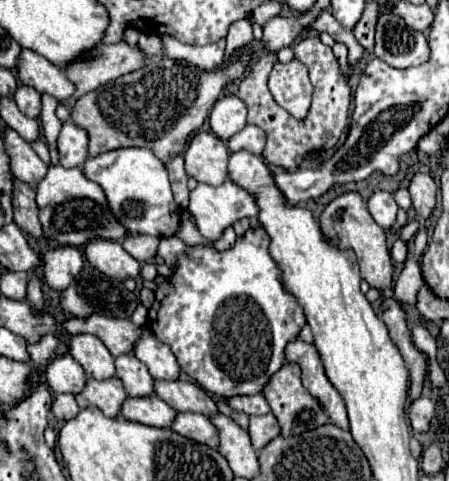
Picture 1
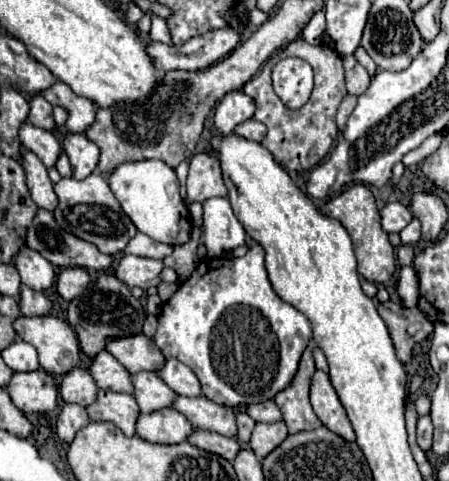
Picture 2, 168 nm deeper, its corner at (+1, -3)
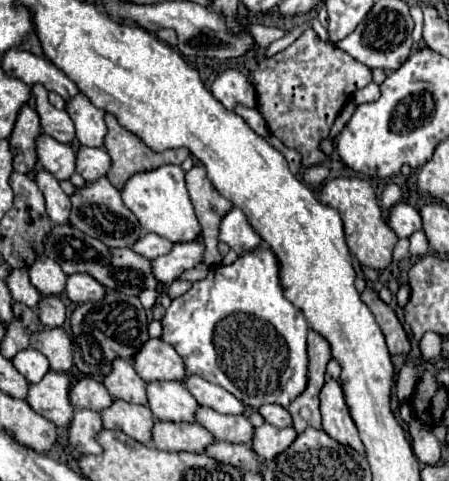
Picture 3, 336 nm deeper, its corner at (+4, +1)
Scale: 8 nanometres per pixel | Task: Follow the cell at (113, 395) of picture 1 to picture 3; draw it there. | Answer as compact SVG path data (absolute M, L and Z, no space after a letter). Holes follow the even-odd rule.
M115 400L111 408L101 412L101 416L105 428L121 430L141 444L151 444L151 424L155 424L155 416L147 406Z

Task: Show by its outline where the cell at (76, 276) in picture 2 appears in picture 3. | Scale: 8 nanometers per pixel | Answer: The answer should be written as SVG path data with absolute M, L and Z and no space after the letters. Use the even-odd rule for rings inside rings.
M71 274L67 280L67 296L75 304L87 304L95 300L103 300L105 288L91 278L89 274Z

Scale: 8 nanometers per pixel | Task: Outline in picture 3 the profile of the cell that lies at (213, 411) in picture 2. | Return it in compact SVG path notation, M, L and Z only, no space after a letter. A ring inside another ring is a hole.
M199 406L195 418L217 440L223 440L229 444L249 444L253 440L255 428L247 416L225 416L207 406Z

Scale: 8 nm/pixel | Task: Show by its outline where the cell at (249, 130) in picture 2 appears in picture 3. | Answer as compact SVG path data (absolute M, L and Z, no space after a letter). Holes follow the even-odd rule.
M237 104L235 106L235 112L249 124L249 128L255 132L255 134L259 134L259 136L263 136L263 138L267 138L267 126L265 126L265 120L263 120L263 116L259 114L259 110L257 108L243 108L241 104Z

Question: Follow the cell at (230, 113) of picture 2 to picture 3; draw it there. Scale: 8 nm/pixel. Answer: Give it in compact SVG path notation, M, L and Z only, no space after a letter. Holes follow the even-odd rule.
M227 68L225 72L221 72L211 84L211 92L227 110L233 110L237 104L243 104L247 108L253 108L257 104L255 86L245 74L235 68Z

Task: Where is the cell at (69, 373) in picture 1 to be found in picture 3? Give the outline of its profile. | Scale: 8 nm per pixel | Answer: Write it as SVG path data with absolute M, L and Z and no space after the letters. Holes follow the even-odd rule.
M81 378L77 384L73 384L71 388L71 402L75 408L87 408L87 410L95 410L101 412L103 408L111 406L113 396L107 392L107 388L93 380L93 378Z

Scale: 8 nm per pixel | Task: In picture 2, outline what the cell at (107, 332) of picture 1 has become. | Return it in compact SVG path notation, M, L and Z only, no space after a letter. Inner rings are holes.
M146 334L122 336L118 340L106 340L106 350L130 372L158 370L164 362L162 352L156 348L154 340Z

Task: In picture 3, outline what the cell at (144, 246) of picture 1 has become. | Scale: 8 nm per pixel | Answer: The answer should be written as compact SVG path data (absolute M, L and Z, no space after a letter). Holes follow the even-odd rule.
M145 234L143 238L139 238L133 244L133 250L149 260L155 260L155 258L171 252L171 248L173 248L173 242L169 242L167 238L159 236L159 234Z

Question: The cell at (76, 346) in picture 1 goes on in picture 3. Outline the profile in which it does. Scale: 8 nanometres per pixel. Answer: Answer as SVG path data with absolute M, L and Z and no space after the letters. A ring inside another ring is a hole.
M129 360L113 362L113 372L105 378L105 388L113 398L121 398L131 404L147 404L147 382L139 378Z

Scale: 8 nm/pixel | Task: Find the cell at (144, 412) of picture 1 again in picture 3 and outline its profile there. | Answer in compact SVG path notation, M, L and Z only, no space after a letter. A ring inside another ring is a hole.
M157 420L153 426L153 446L159 450L203 454L207 444L215 444L215 438L199 424L175 424Z

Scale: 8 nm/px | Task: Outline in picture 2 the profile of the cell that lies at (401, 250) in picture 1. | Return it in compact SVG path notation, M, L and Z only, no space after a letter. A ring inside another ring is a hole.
M402 266L400 268L400 278L398 278L398 294L402 298L402 304L412 308L418 302L418 278L412 266Z

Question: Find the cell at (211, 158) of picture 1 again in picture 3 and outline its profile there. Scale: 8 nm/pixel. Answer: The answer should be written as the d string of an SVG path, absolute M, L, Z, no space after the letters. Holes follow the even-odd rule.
M201 164L193 166L187 172L187 190L195 206L195 212L199 216L199 222L203 226L203 240L207 246L203 262L209 268L215 268L221 264L221 254L217 252L219 224L221 224L221 218L233 208L233 204L211 186L205 174L205 168Z

